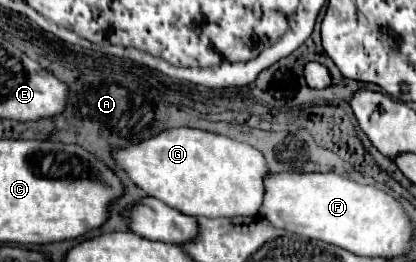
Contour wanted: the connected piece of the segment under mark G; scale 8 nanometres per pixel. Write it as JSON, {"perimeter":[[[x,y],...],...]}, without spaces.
{"perimeter":[[[168,128],[144,142],[114,146],[110,156],[132,184],[182,214],[206,218],[256,216],[262,204],[262,176],[268,172],[262,154],[220,134],[196,128]]]}

